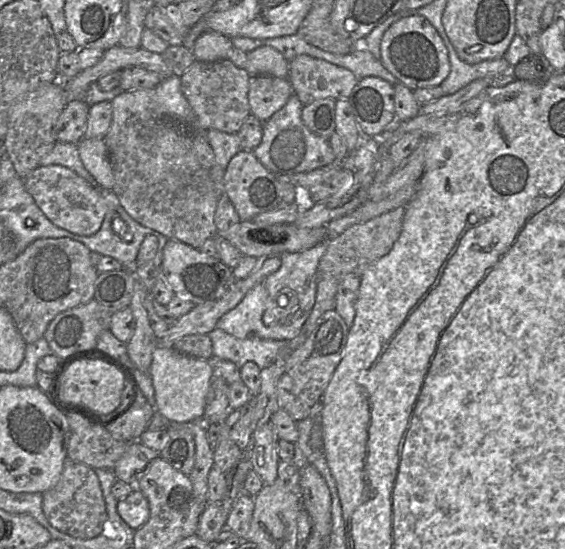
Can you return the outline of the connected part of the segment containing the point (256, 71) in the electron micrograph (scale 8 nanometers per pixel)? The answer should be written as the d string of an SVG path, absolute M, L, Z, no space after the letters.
M262 46L247 53L245 70L250 76L270 75L288 78L288 66L289 62L279 51Z

